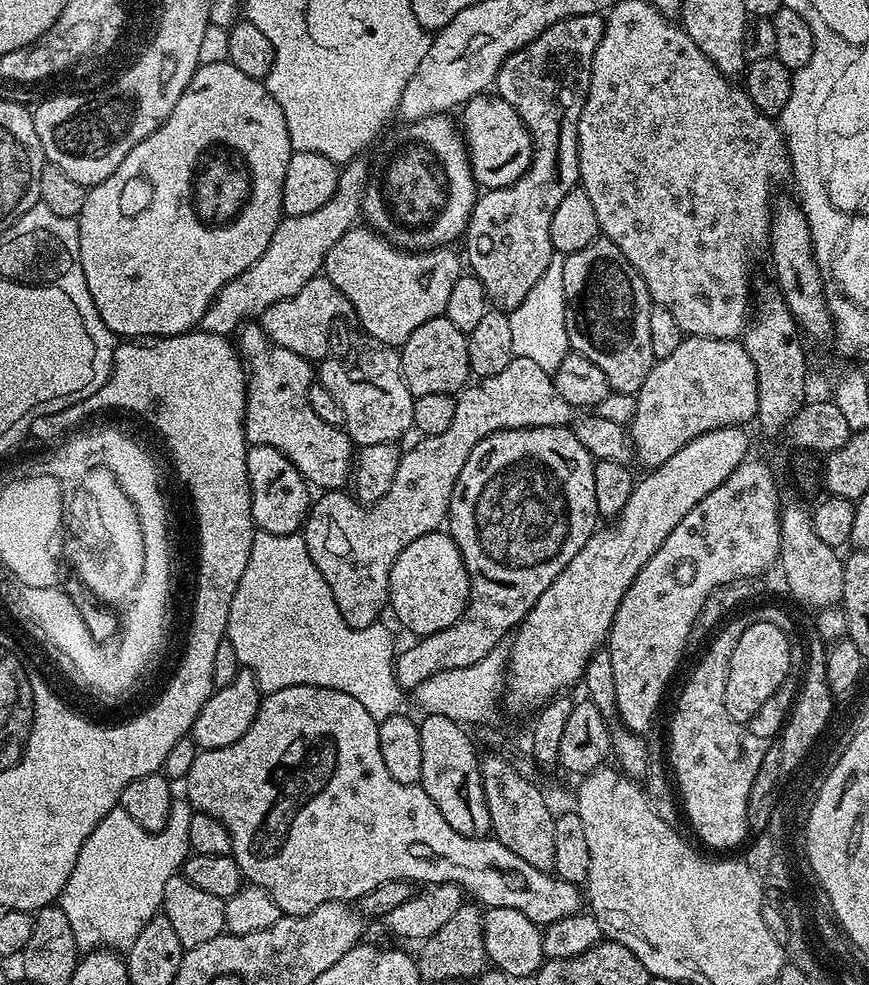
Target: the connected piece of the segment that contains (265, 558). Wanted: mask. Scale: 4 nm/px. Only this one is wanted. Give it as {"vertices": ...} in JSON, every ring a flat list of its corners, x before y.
{"vertices":[[257,531,253,535,250,558,246,562,246,570,238,582,238,590,234,594,232,605,230,606,226,639,234,646,234,652,238,654,241,665,256,677,256,685,259,686,261,693,277,692,286,686,313,684,319,688,336,688,339,692,345,692,354,698,358,698,358,702,362,702,362,706,366,706,366,710,370,710,370,714,377,722,386,719,388,716,397,715,398,708,396,708,396,703,400,700,402,689,400,683,396,680,394,652,392,654,392,636,382,625,383,623,377,622,368,628,352,628,344,621,342,614,338,610,338,606,334,602,334,598,330,594,330,586,322,578,322,574,316,569,314,562,310,558,303,535,289,534,287,536,275,536,269,532,262,531]]}

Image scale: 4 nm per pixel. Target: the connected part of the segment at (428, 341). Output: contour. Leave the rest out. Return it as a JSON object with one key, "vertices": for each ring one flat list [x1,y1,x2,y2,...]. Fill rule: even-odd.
{"vertices":[[447,315,435,316,430,318,430,322,422,322,422,326,418,326,418,330,414,330,410,338,406,338,398,355,400,371,404,373,404,381,408,389,412,391,413,397,422,394,446,394,447,392,456,394,469,383,468,337,462,330,458,330,458,326,454,326,454,322,448,320]]}

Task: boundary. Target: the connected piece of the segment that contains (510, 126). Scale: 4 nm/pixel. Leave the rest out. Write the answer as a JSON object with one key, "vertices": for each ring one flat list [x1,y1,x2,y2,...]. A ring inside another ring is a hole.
{"vertices":[[498,94,473,96,463,105,462,135,472,162,472,175,481,189,505,188,518,182,532,165,532,135,520,115]]}

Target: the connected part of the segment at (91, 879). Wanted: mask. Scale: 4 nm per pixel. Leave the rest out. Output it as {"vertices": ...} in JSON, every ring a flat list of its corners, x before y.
{"vertices":[[173,799,168,824,160,832,147,832,124,810,117,806,86,838,78,854,78,862,58,897,58,907,70,918,70,930,74,930,76,947,81,950,126,950,138,938,142,926,150,917,161,911,164,902,164,887,170,877,190,855,190,818,193,807,187,799]]}

